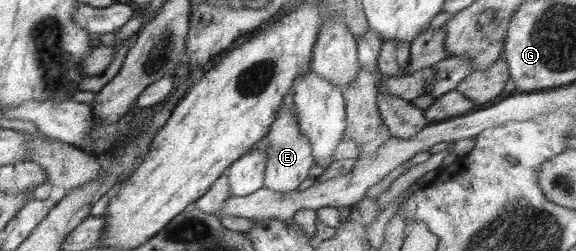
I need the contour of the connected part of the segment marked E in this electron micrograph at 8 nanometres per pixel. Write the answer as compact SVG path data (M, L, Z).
M286 106L280 107L277 112L278 116L272 122L272 128L270 128L270 132L266 134L263 141L267 145L264 187L274 192L296 191L296 188L308 177L308 171L316 164L311 142L300 130L292 113Z

